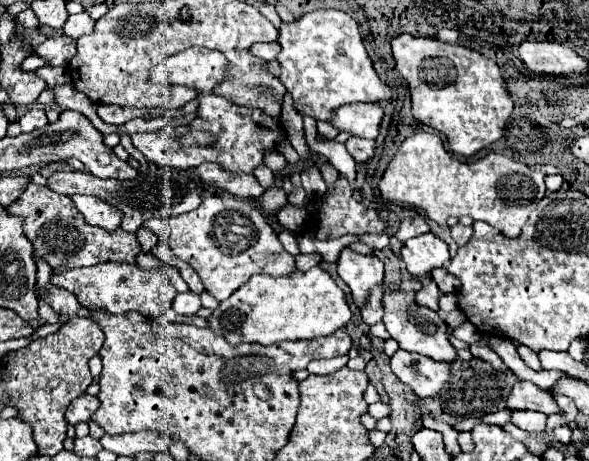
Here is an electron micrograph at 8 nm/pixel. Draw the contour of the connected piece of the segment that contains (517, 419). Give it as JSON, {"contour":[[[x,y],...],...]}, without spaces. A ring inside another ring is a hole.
{"contour":[[[527,410],[511,412],[511,422],[525,432],[543,432],[545,420],[547,420],[547,416],[539,414],[539,412],[527,412]]]}

